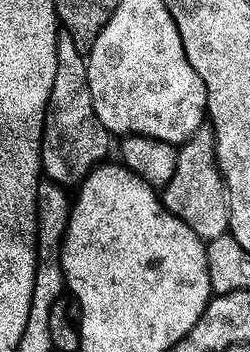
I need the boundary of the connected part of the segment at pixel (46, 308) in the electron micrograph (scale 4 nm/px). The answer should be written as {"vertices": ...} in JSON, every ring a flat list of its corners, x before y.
{"vertices":[[60,30,57,34,55,80,52,83,48,107,45,109,44,131,41,135,41,168,45,178,42,178,37,185,37,261,30,305,32,316,48,316,56,306,55,301,65,291,61,267,61,243,72,206,70,196,68,198,55,182,67,187,78,186,86,174,106,158,104,156,111,147,111,140,113,140,112,134,109,129,103,127,103,123,95,114,94,104,91,103,84,54,75,47,71,35,65,30]]}

